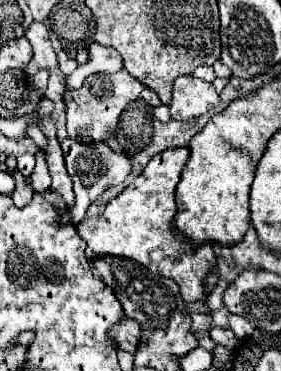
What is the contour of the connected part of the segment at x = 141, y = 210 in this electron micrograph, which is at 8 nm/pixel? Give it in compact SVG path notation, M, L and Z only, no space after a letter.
M187 147L165 149L163 153L155 155L143 169L143 173L107 203L101 215L85 217L77 225L77 233L87 243L85 253L89 261L105 255L131 259L147 267L155 275L173 279L179 285L185 303L205 303L205 279L217 265L213 247L203 245L199 249L191 249L191 243L171 227L171 221L175 217L175 187L179 183L187 157Z

